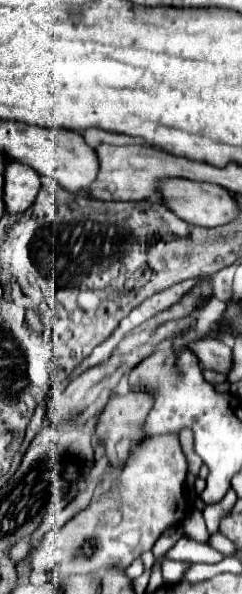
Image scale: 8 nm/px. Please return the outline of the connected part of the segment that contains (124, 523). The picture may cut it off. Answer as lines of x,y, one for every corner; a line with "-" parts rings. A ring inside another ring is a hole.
153,435
133,449
125,469
95,503
73,517
57,533
49,531
41,545
31,553
31,569
49,573
55,565
61,575
91,573
121,565
123,569
133,563
141,553
149,551
159,535
185,519
183,483
187,475
187,459
183,455
179,435

